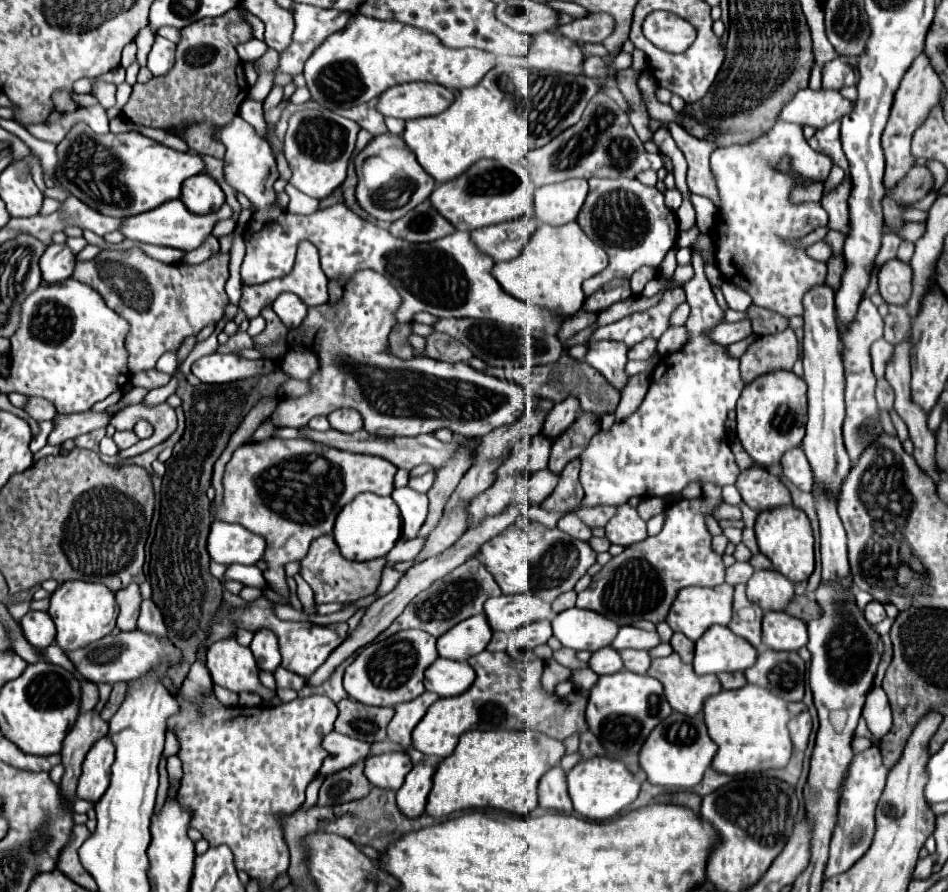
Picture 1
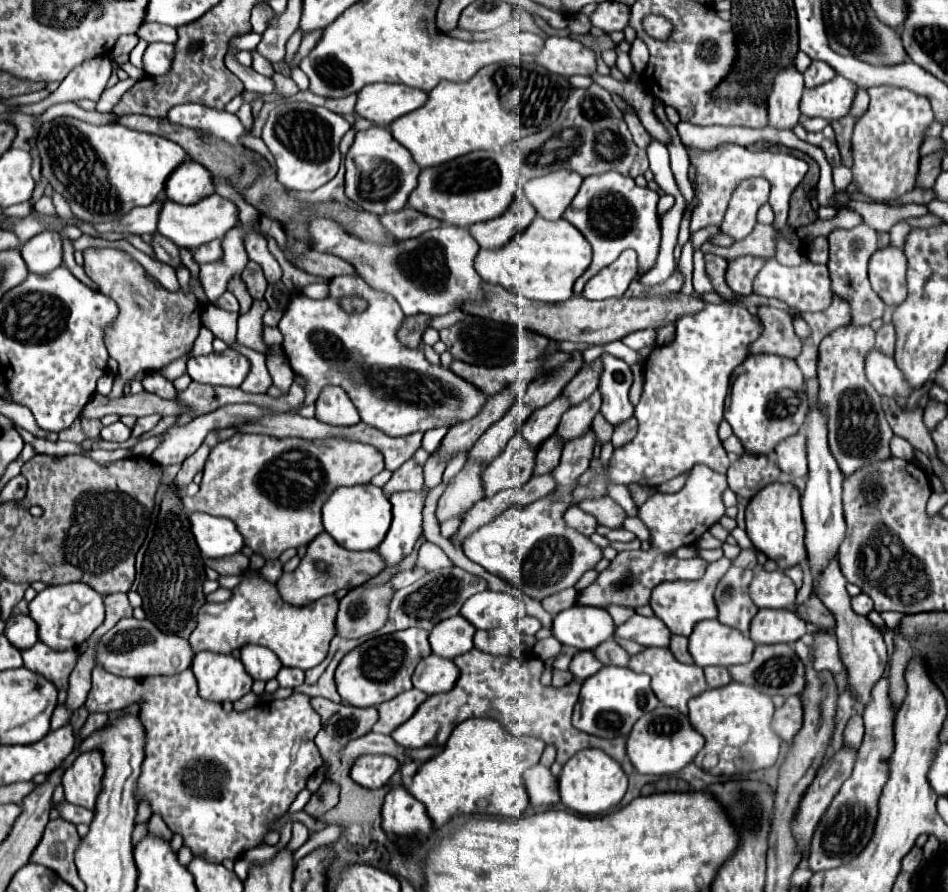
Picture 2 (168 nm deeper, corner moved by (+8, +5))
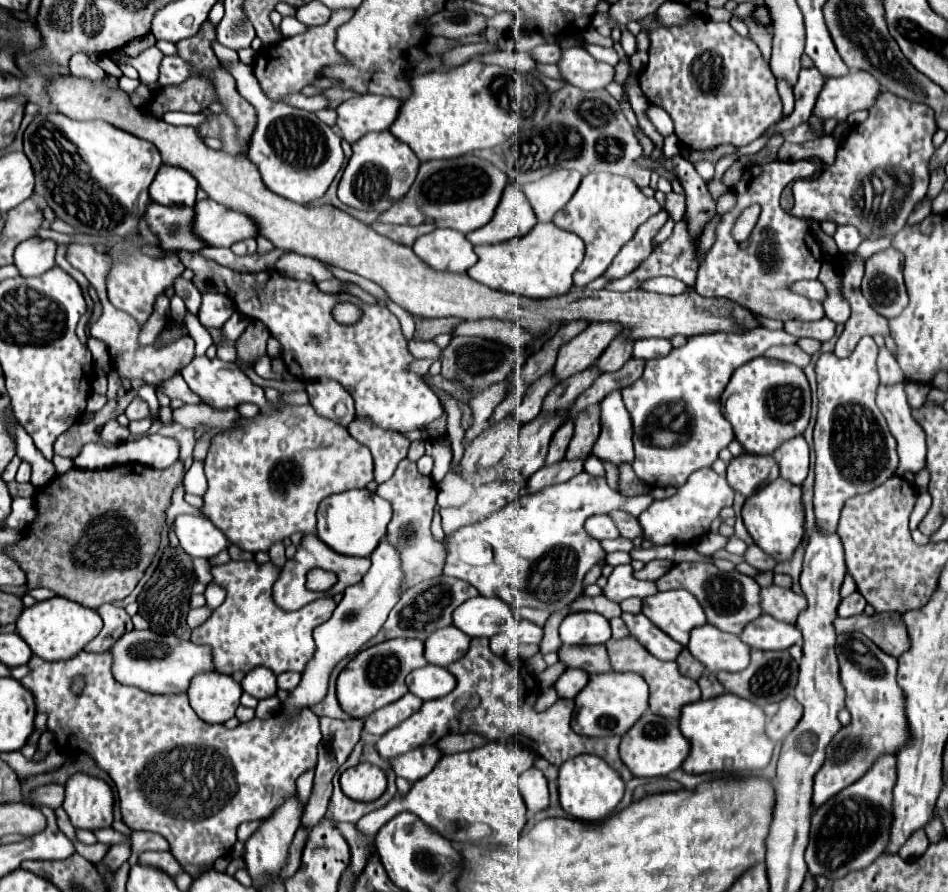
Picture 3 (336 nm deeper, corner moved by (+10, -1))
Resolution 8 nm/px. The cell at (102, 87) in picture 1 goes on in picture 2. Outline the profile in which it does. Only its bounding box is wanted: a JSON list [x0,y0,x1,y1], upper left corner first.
[16,57,110,115]

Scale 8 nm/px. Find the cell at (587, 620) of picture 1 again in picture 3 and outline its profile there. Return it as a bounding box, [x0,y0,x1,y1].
[560,613,610,645]

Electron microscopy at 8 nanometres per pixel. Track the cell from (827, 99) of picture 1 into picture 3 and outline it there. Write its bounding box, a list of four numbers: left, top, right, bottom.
[812,71,880,121]

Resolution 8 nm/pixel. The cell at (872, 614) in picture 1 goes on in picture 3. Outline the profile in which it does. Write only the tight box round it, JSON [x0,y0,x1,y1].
[838,591,866,617]

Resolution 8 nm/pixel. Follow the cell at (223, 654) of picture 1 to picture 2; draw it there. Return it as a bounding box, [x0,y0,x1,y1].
[192,651,252,703]

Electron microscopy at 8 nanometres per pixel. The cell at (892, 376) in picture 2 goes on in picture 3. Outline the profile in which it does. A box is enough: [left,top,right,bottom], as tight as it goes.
[876,381,926,475]

